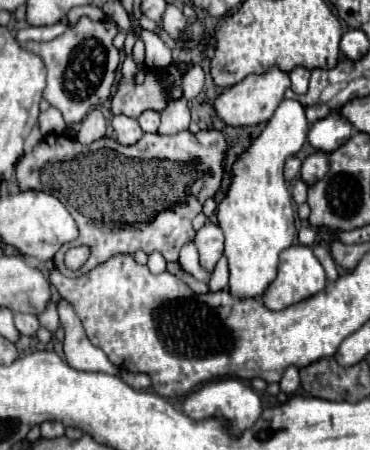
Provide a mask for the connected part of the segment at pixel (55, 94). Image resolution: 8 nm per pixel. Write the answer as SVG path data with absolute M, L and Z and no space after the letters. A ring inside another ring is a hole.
M83 16L77 24L69 24L67 30L51 42L23 44L25 50L45 62L47 86L43 90L43 98L63 114L67 126L79 124L93 108L101 106L111 96L111 86L115 82L115 72L121 60L119 50L113 46L117 30L117 24L109 18L93 22Z

